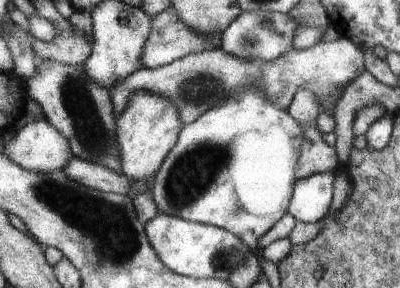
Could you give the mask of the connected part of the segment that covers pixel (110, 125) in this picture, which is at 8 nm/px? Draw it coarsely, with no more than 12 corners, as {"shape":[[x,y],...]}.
{"shape":[[37,57],[24,90],[74,157],[122,174],[111,94]]}

